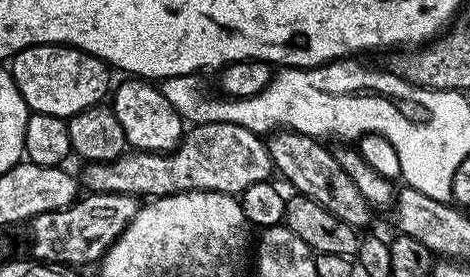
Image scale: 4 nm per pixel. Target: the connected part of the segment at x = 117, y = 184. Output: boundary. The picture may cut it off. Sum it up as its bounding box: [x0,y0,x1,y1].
[78,122,274,200]

